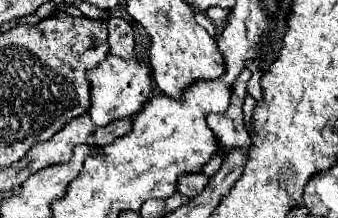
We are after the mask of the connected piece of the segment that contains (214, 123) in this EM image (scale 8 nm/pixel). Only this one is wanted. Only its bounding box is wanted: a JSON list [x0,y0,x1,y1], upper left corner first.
[208,69,252,151]

